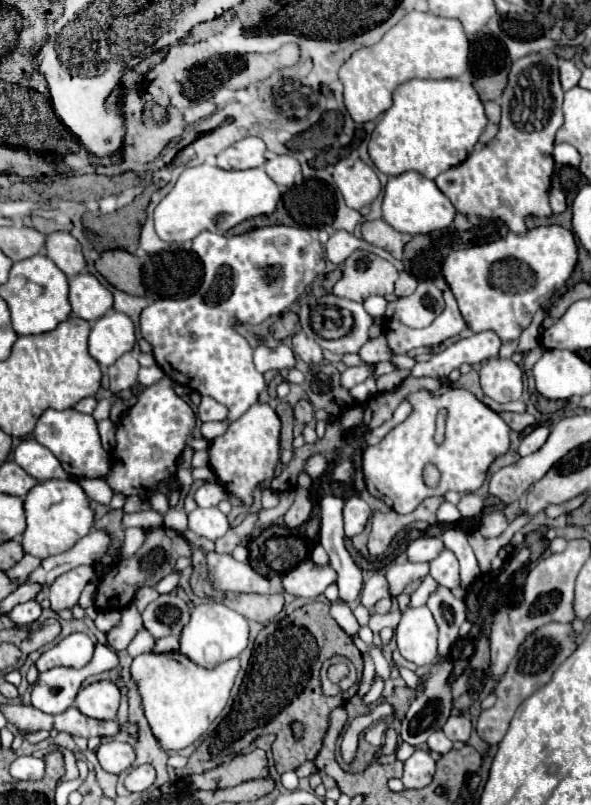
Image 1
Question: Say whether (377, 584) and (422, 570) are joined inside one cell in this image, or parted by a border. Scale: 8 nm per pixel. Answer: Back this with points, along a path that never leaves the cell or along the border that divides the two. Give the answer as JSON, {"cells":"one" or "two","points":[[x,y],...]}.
{"cells":"two","points":[[384,572],[384,575],[387,577],[388,580],[388,587],[390,587],[391,598]]}

